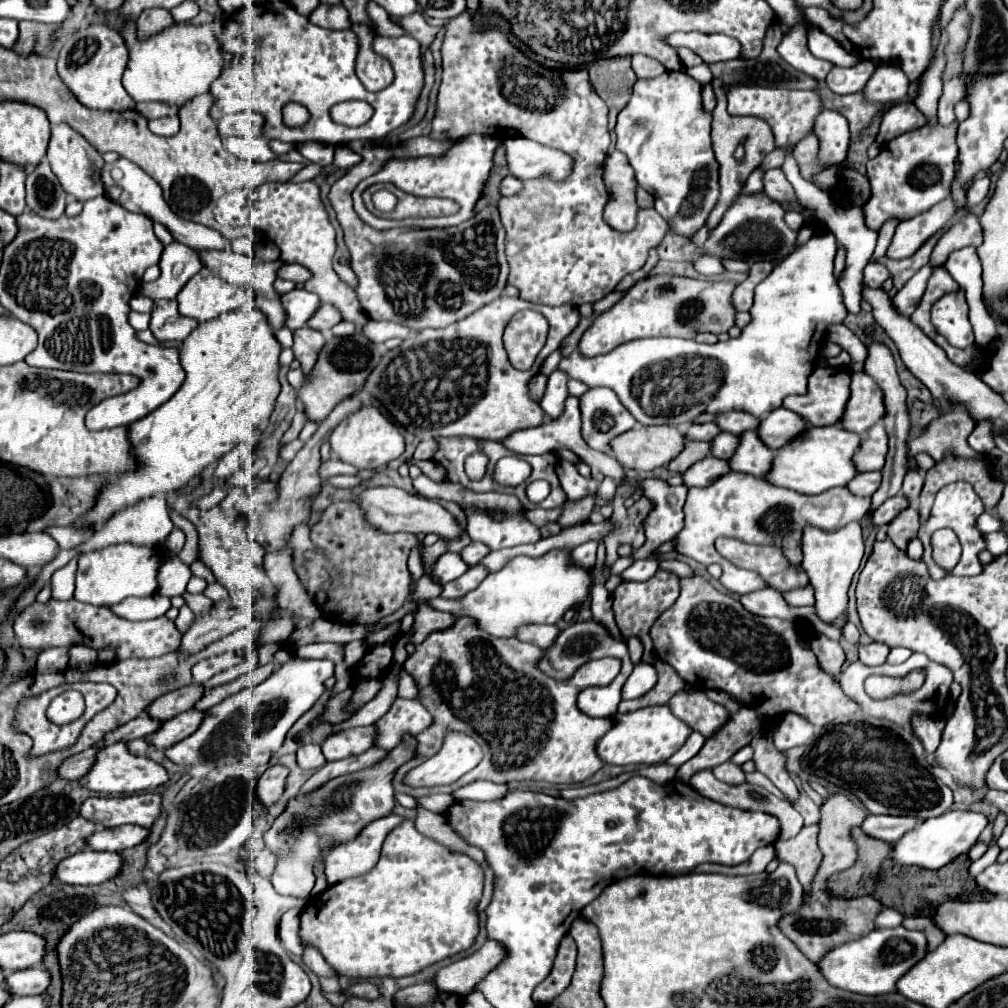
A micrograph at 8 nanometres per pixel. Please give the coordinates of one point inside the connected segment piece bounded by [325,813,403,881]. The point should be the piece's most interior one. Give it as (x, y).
(356, 857)

